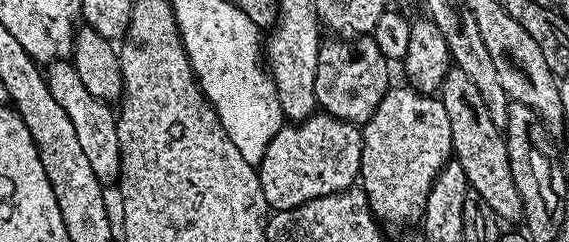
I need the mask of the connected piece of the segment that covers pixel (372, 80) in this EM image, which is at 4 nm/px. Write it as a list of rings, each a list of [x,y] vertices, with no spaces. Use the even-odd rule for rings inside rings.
[[[370,35],[329,40],[323,40],[318,47],[318,62],[316,63],[317,108],[330,117],[361,127],[365,125],[368,119],[372,119],[376,107],[384,99],[386,90],[391,88],[390,69],[386,66],[389,65],[388,59],[380,51],[380,47],[375,43],[373,36]]]

